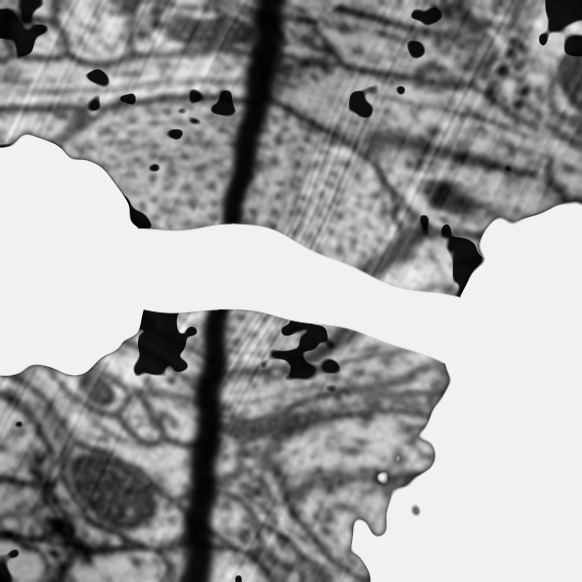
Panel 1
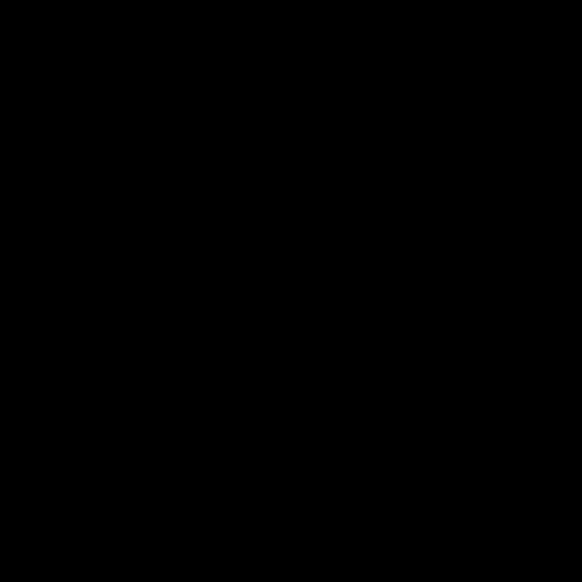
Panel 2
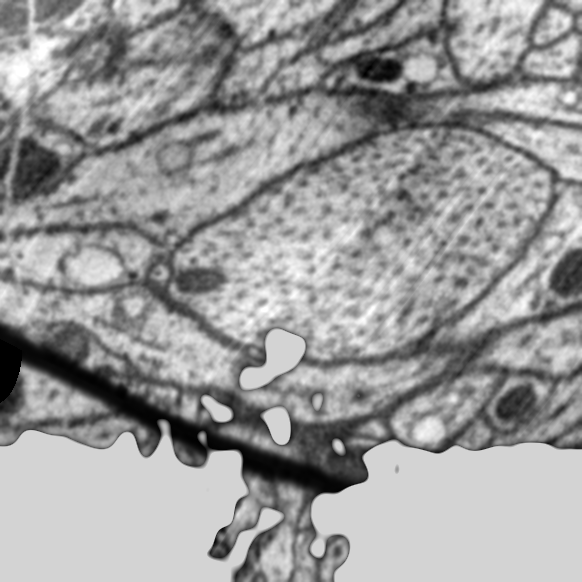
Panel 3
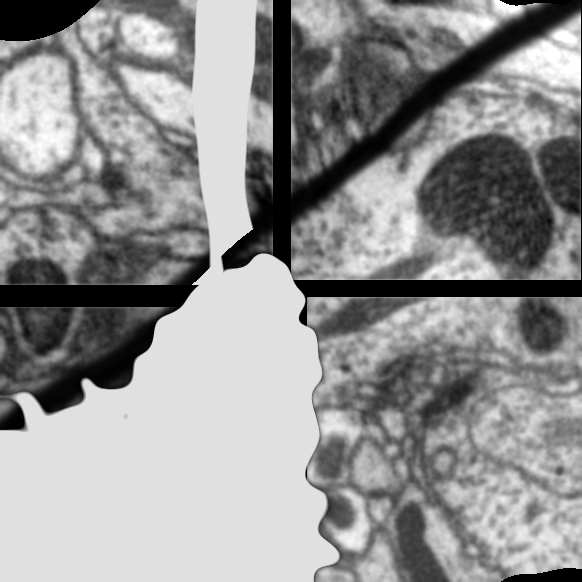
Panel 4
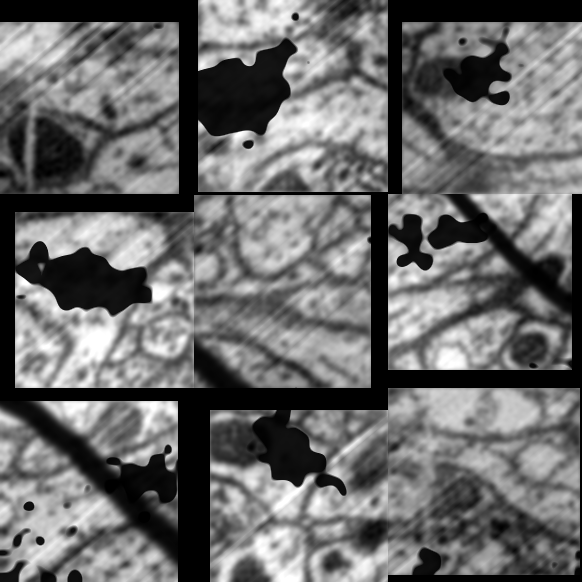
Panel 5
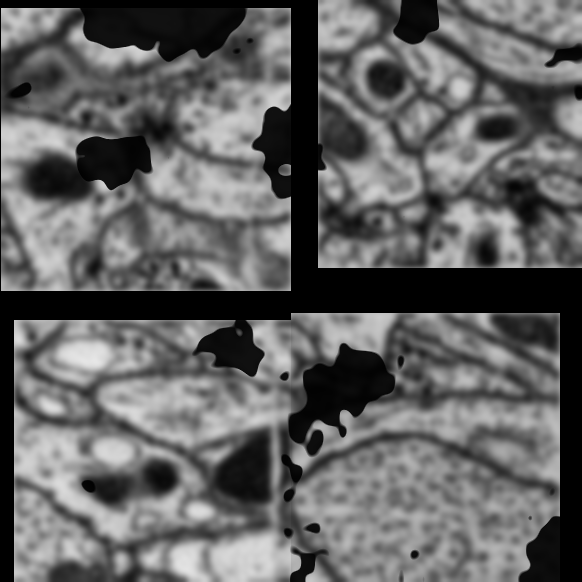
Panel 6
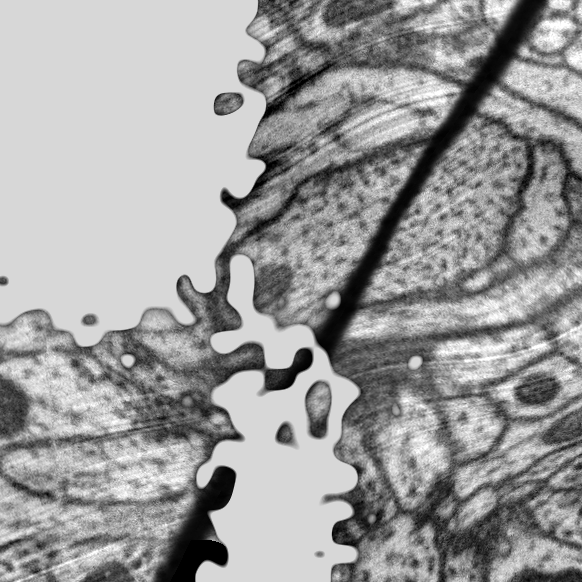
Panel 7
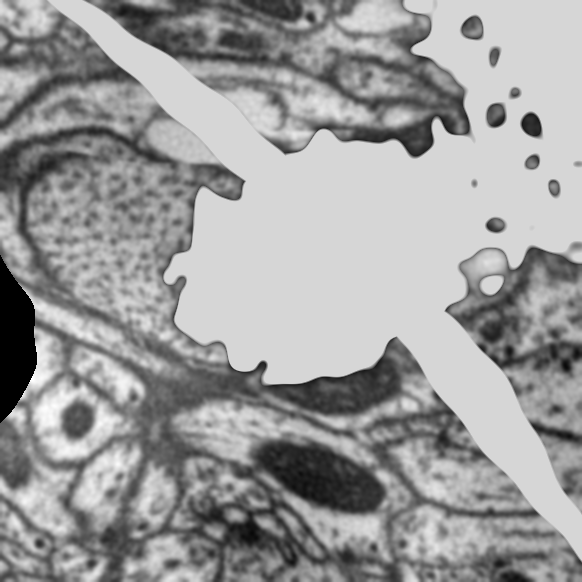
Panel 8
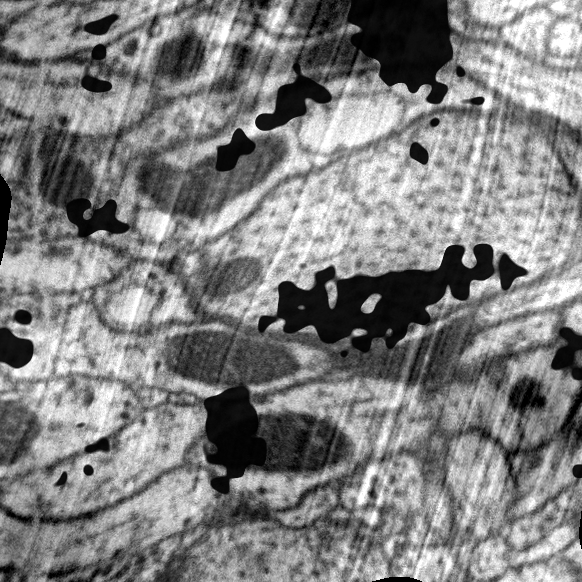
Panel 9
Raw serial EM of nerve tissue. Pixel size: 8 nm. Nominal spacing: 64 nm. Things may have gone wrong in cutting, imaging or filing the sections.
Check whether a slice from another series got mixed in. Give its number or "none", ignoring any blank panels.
4

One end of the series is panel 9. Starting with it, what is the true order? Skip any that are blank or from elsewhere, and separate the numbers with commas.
9, 8, 7, 6, 5, 3, 1

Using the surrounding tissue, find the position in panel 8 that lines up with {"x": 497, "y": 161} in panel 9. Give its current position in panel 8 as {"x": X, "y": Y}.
{"x": 86, "y": 191}

